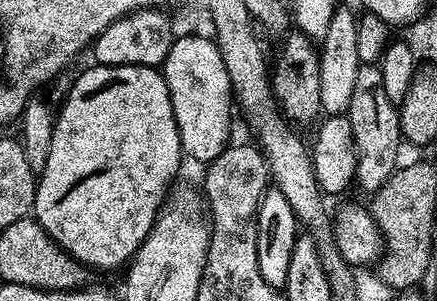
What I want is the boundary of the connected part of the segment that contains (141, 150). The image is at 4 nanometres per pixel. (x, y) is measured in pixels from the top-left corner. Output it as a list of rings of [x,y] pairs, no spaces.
[[[92,64],[89,70],[84,70],[72,82],[68,95],[64,98],[60,110],[56,114],[54,124],[54,136],[50,140],[50,156],[46,156],[46,168],[38,175],[36,183],[36,204],[34,217],[40,226],[47,232],[55,242],[74,260],[78,260],[86,268],[96,270],[112,270],[115,266],[123,267],[132,261],[154,220],[158,216],[160,206],[168,196],[170,187],[177,181],[176,173],[180,170],[180,137],[178,136],[178,124],[174,120],[174,108],[170,104],[170,92],[164,79],[163,73],[154,66],[102,66]]]

